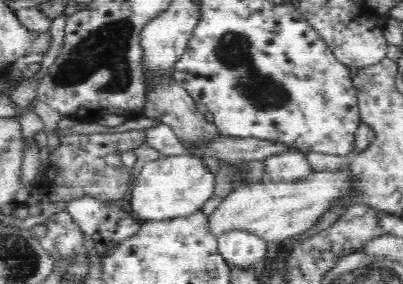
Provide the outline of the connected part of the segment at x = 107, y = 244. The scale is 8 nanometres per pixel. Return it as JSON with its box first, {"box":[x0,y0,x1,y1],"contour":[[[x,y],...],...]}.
{"box":[67,198,142,260],"contour":[[[83,198],[67,206],[80,230],[93,240],[97,258],[107,260],[110,250],[121,246],[125,240],[135,238],[142,226],[121,208],[104,208],[100,202]]]}

